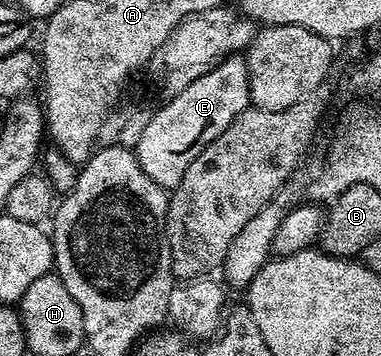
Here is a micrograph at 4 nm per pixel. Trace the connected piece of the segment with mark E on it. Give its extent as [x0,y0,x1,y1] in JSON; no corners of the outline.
[134,54,250,192]

